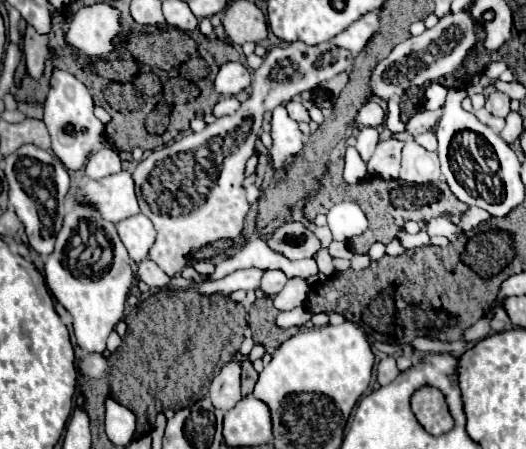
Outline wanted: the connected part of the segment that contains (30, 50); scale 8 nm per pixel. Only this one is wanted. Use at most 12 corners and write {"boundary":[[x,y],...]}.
{"boundary":[[31,25],[25,31],[25,65],[41,79],[47,61],[47,37]]}

